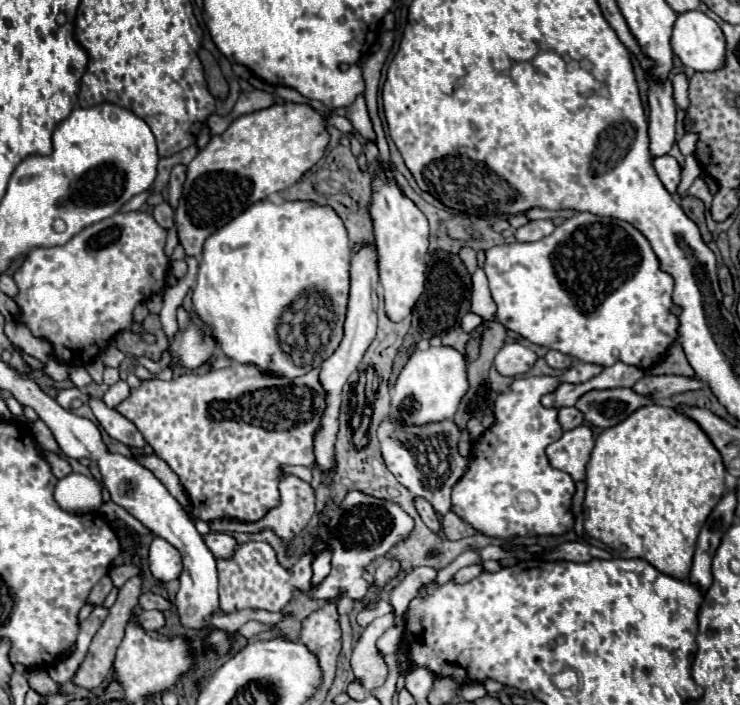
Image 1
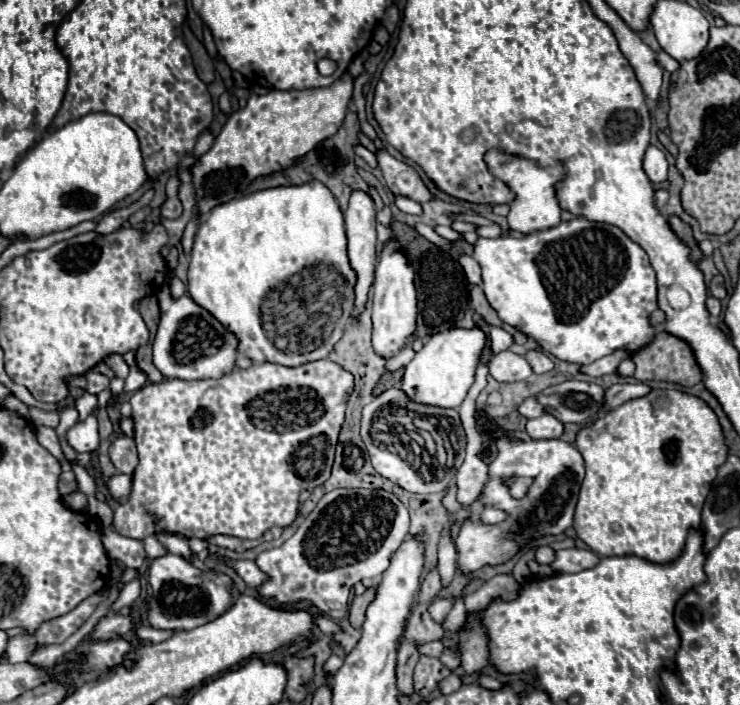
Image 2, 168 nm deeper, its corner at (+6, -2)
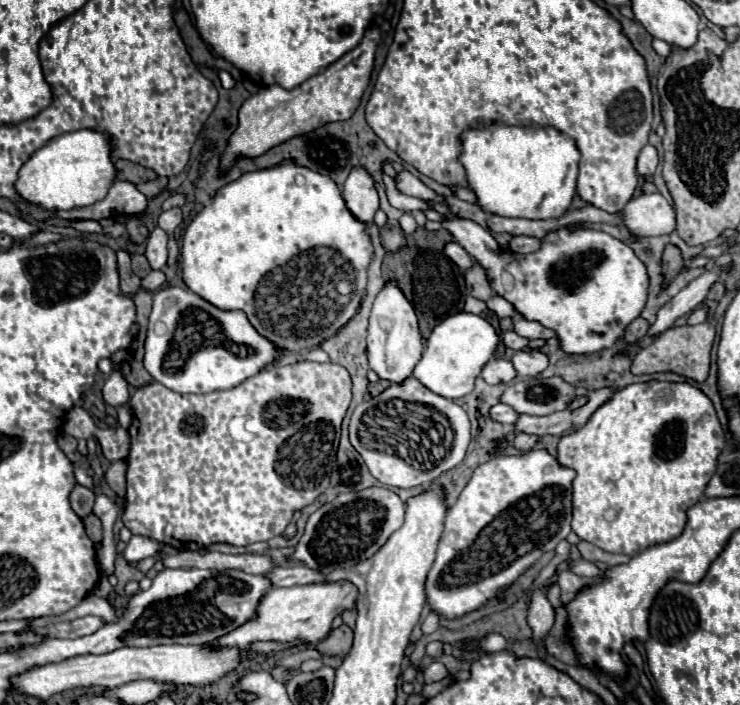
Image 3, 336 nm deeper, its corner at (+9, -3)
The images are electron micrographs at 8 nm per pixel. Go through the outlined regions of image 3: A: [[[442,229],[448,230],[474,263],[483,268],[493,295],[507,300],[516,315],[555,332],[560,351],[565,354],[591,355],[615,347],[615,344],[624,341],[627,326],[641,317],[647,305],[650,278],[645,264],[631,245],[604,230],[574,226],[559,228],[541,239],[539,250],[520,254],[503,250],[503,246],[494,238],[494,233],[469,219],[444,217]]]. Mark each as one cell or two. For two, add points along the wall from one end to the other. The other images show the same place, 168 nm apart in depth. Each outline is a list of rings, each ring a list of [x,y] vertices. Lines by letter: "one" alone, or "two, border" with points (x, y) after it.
A: one

